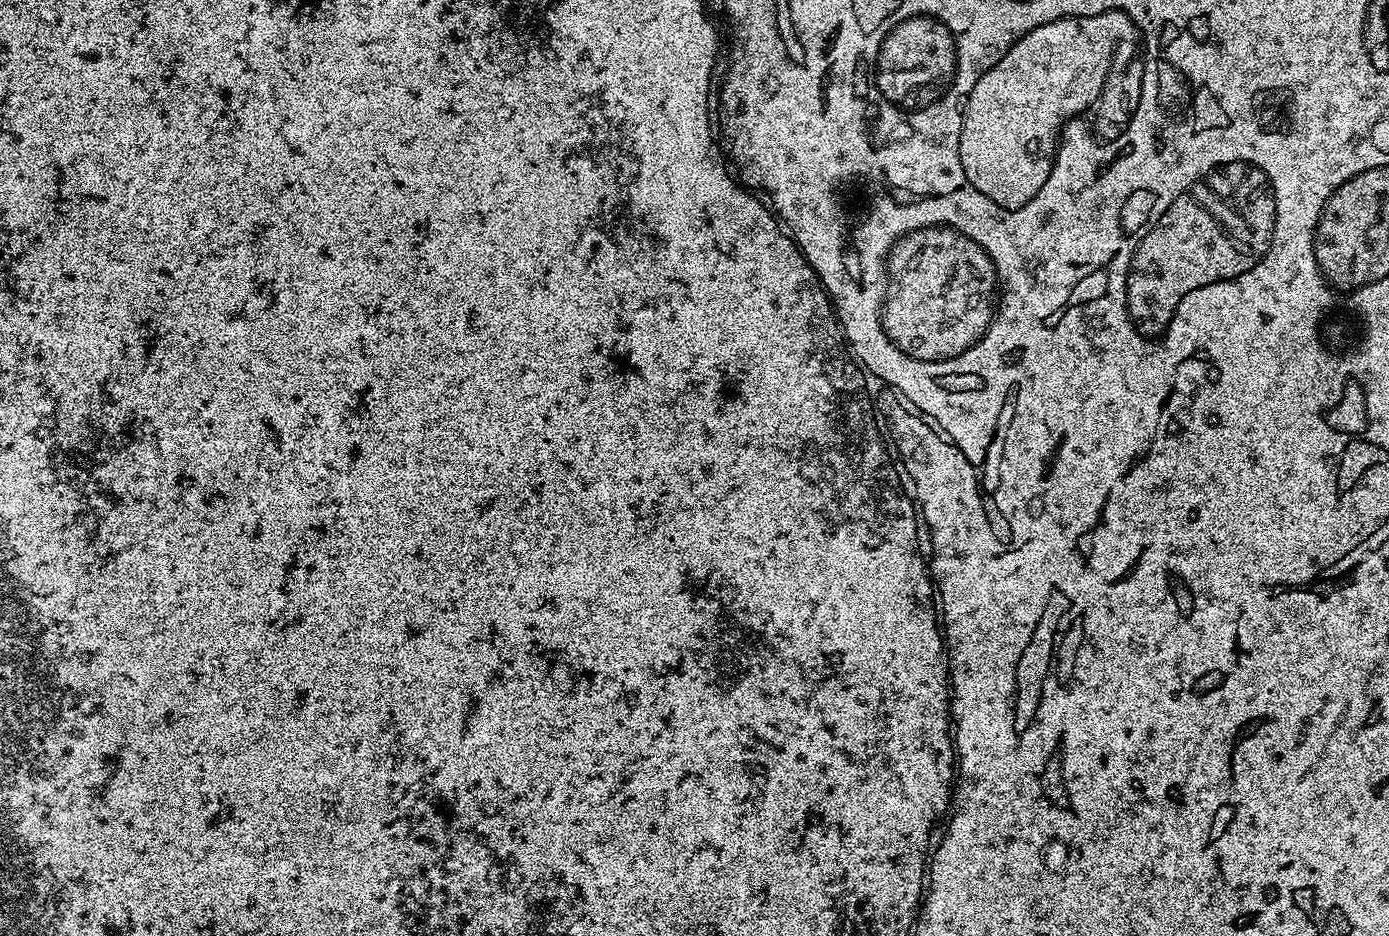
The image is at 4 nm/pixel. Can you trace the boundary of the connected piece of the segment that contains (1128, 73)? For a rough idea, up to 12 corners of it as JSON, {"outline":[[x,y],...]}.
{"outline":[[1064,12],[960,96],[956,164],[1000,216],[1052,180],[1064,132],[1120,144],[1152,24]]}

